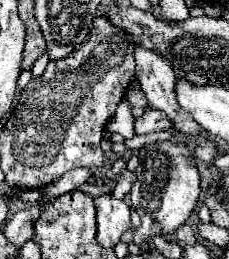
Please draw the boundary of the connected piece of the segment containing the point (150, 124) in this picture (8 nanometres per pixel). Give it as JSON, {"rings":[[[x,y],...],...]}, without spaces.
{"rings":[[[146,110],[140,118],[136,118],[136,122],[134,122],[134,132],[136,134],[150,134],[150,132],[160,132],[160,130],[166,130],[166,128],[170,128],[170,120],[164,116],[164,114],[160,114],[160,112],[156,112],[156,110]]]}

